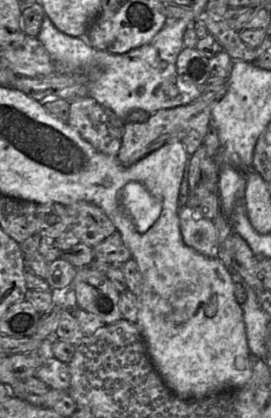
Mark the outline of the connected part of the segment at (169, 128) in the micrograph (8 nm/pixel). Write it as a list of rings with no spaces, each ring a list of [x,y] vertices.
[[[226,84],[214,88],[212,91],[203,91],[193,102],[169,109],[161,109],[150,115],[145,122],[128,122],[124,125],[121,148],[117,155],[119,162],[131,166],[149,153],[170,142],[180,142],[191,156],[202,144],[211,125],[211,112],[214,105],[227,92]]]

